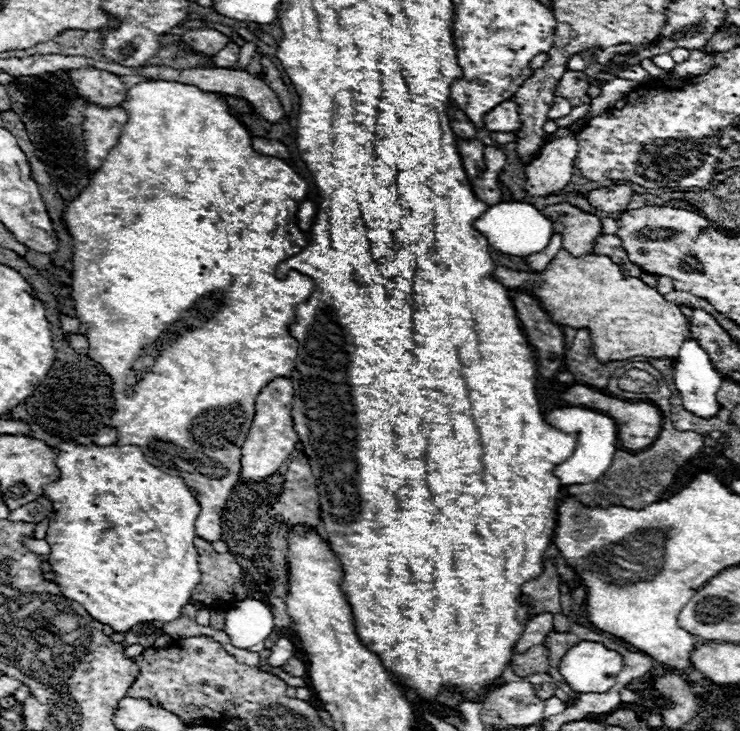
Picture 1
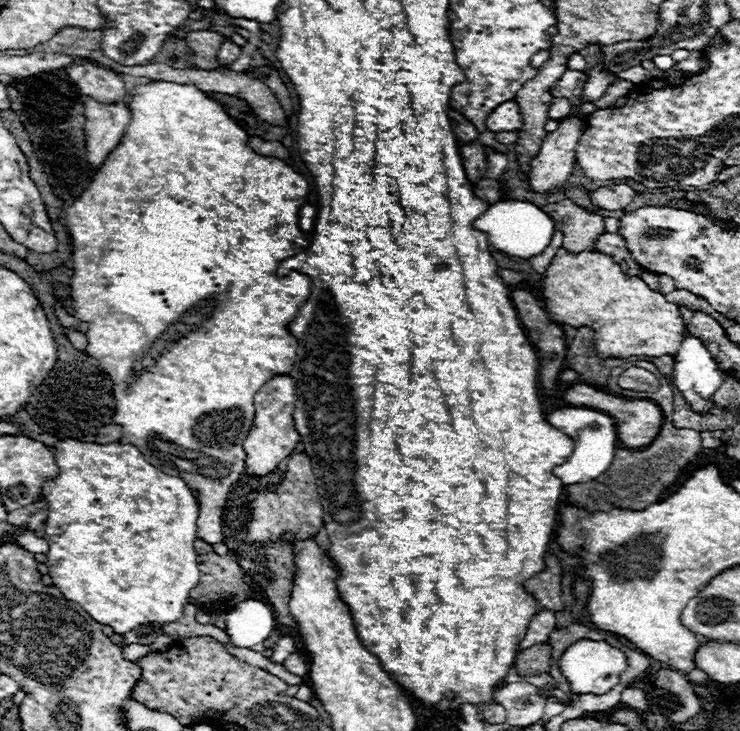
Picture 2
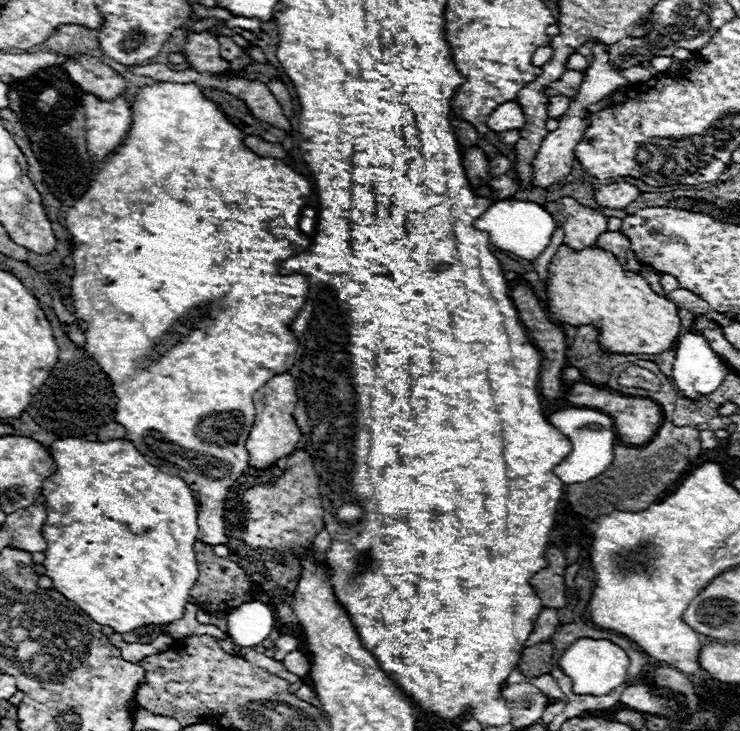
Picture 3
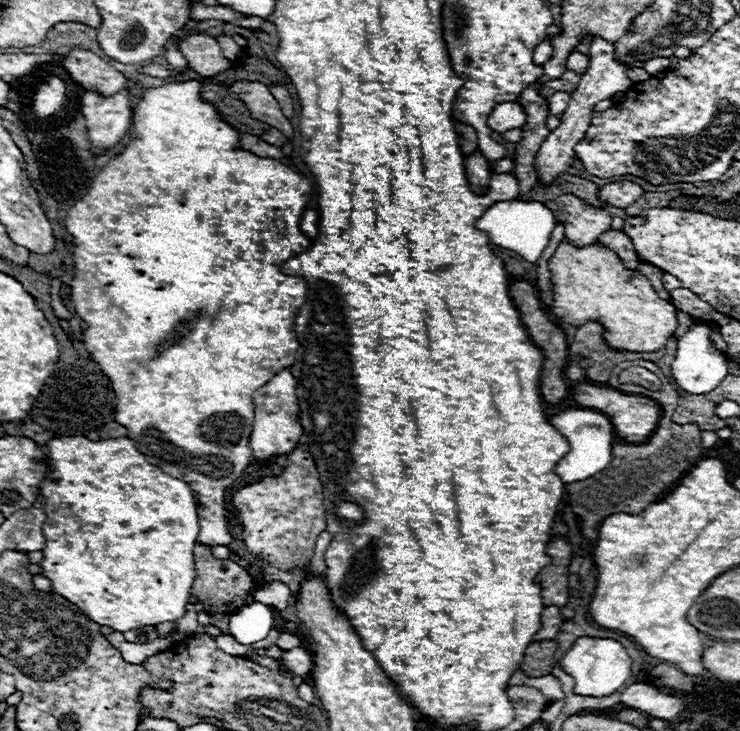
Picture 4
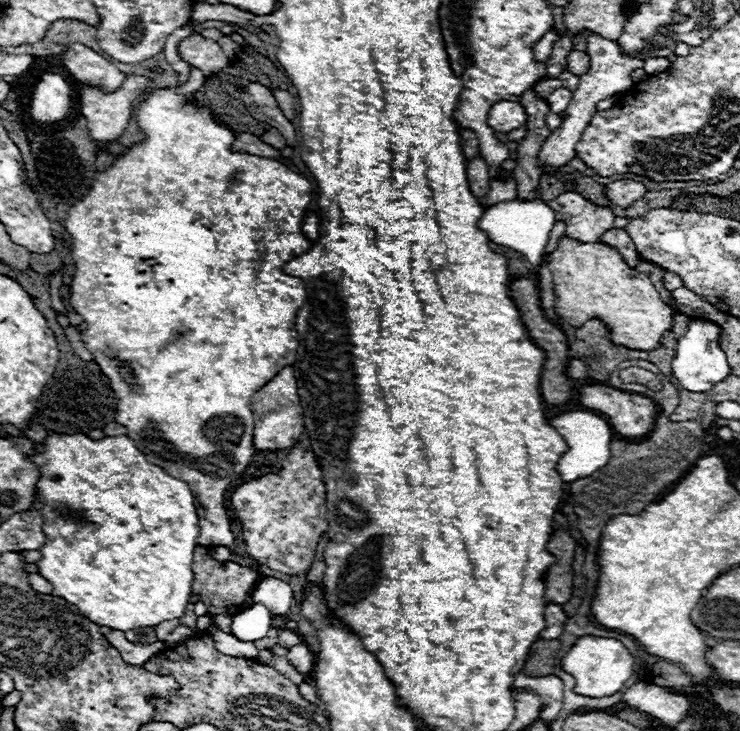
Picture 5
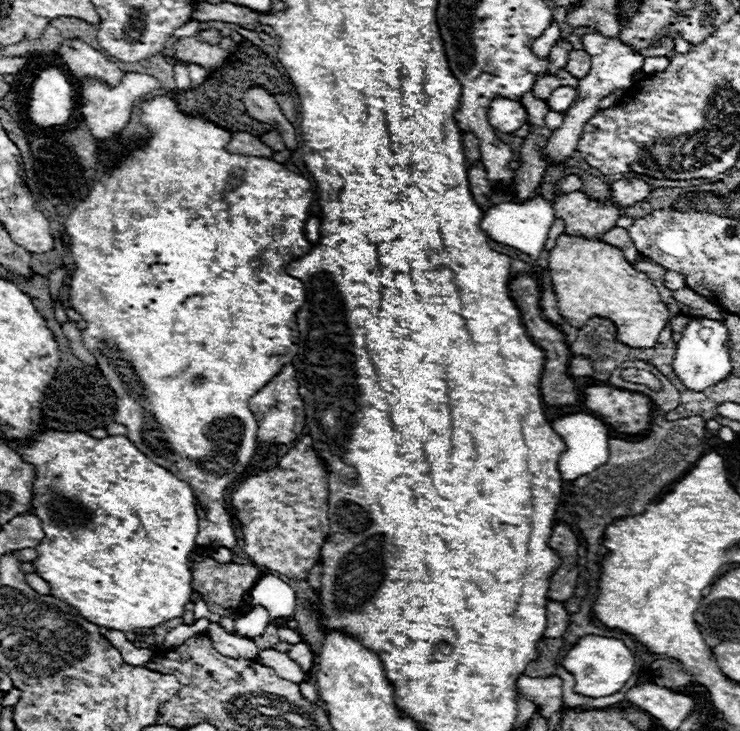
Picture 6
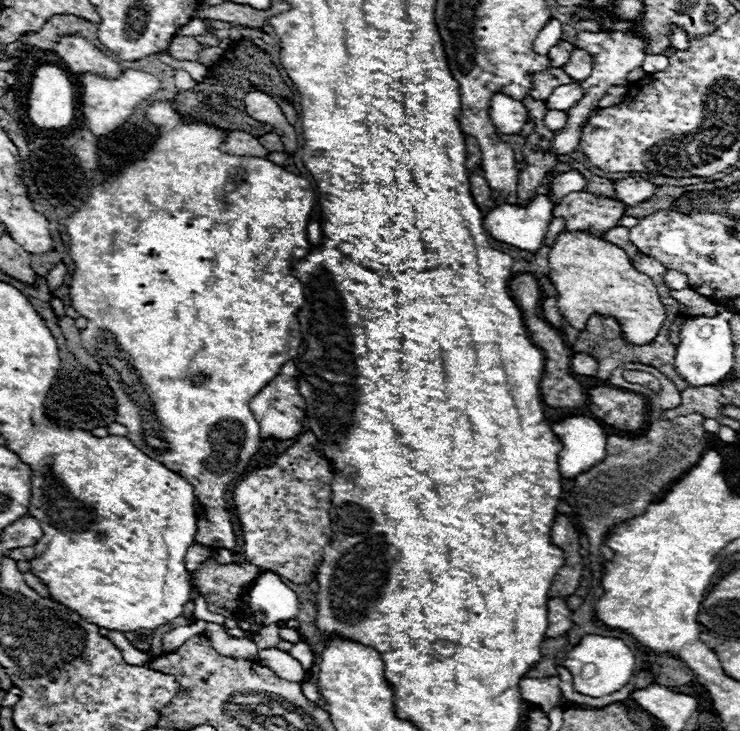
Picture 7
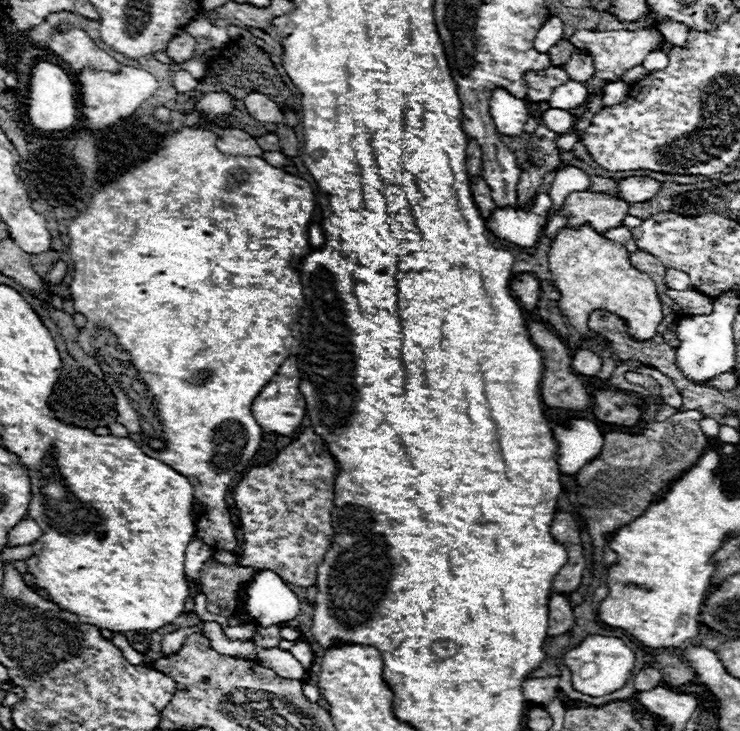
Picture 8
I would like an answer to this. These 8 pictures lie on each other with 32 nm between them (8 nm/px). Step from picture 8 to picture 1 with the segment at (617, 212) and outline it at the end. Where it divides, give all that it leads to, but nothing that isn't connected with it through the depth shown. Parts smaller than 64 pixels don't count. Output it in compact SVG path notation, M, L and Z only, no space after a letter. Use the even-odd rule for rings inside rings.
M568 202L552 204L542 210L554 224L554 232L562 234L562 248L574 256L592 252L594 240L602 234L598 216L588 214Z

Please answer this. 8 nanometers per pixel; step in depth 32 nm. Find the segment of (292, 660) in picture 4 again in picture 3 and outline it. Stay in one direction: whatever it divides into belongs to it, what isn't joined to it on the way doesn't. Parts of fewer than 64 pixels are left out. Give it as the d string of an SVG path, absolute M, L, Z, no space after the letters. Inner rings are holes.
M292 650L290 654L286 654L284 656L284 660L282 660L282 664L286 666L286 670L288 672L292 672L292 674L296 674L296 676L306 676L308 672L310 672L310 656L304 652L304 650Z

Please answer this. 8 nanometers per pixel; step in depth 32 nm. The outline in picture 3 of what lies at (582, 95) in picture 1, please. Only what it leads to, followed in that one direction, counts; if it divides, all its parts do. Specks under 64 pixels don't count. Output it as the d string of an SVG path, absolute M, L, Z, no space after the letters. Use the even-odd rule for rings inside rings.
M566 70L564 76L560 80L556 80L556 82L552 82L544 92L546 92L546 96L554 96L556 92L560 92L560 94L566 94L566 96L574 98L576 92L578 92L578 86L582 82L582 76L584 76L582 72Z

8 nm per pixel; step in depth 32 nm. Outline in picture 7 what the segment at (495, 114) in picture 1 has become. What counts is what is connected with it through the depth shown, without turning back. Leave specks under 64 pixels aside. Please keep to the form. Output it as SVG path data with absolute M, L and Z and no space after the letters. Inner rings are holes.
M496 92L490 100L490 118L498 132L520 134L528 120L528 110L524 108L522 100L514 100L502 92Z

